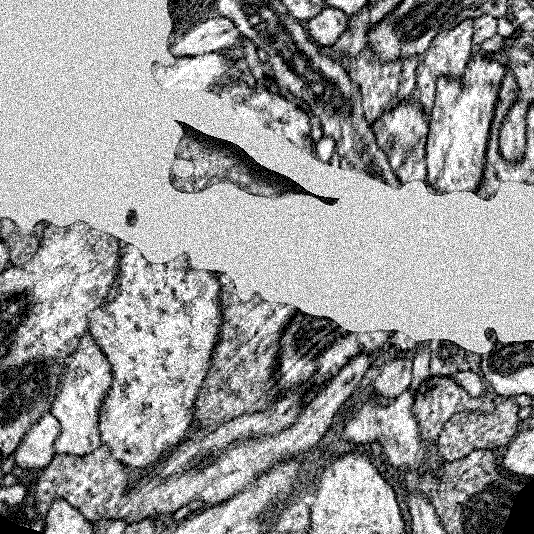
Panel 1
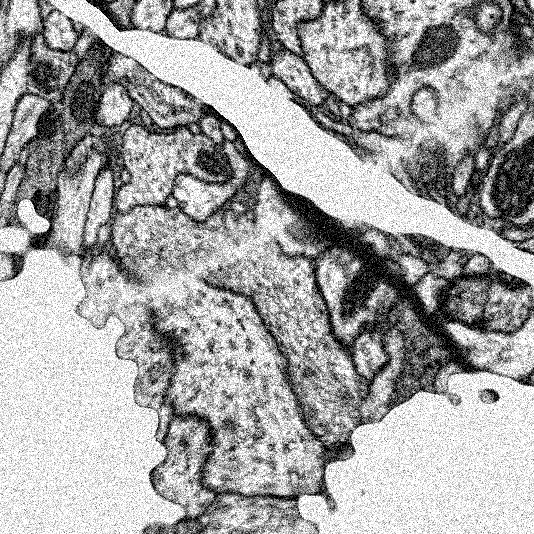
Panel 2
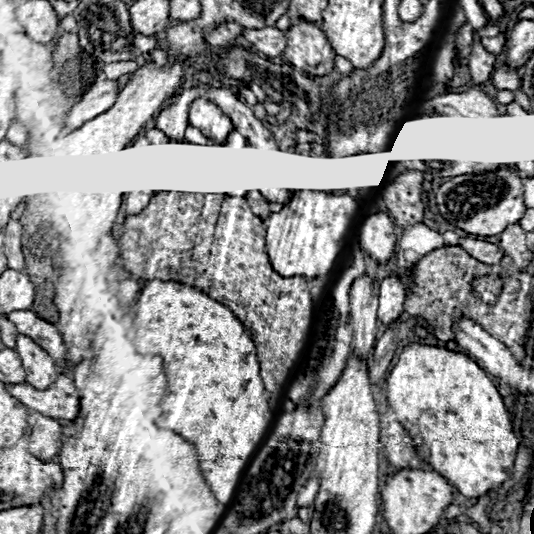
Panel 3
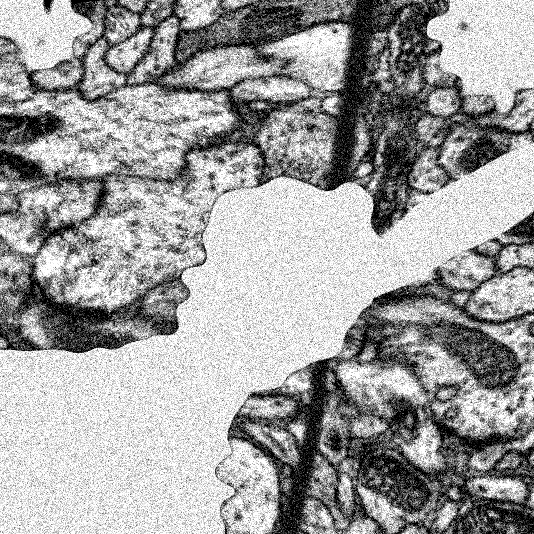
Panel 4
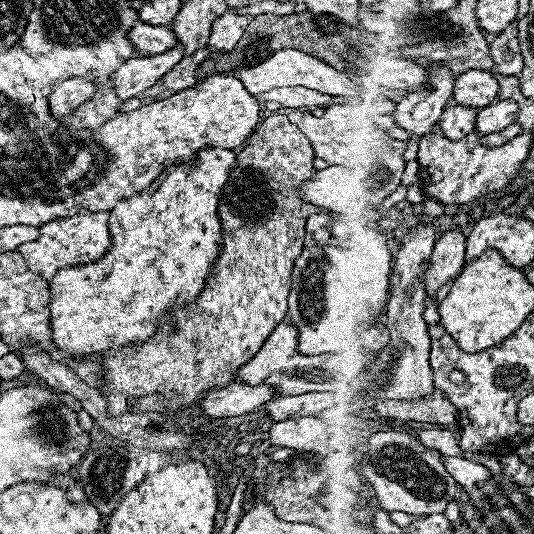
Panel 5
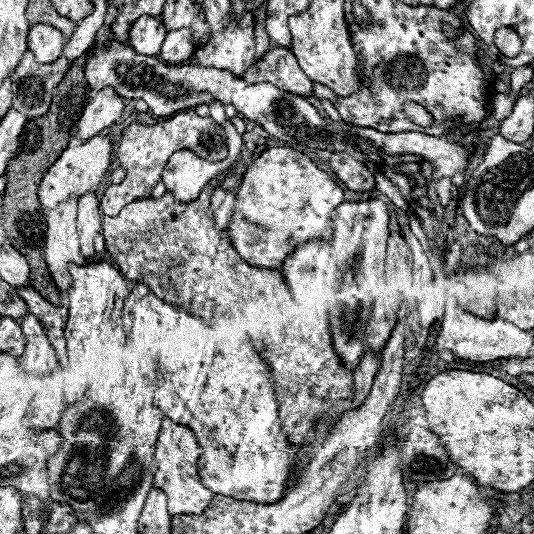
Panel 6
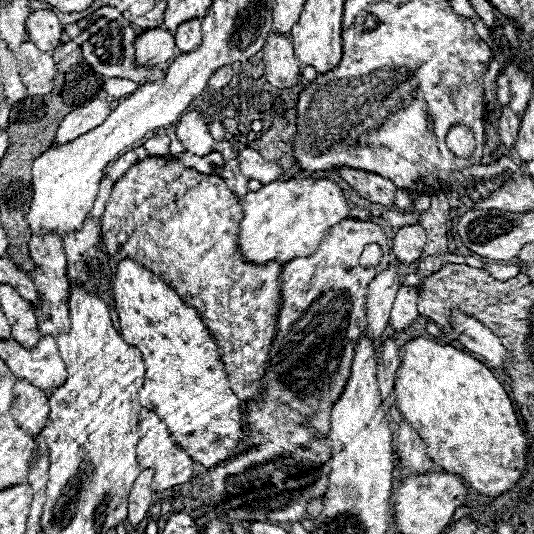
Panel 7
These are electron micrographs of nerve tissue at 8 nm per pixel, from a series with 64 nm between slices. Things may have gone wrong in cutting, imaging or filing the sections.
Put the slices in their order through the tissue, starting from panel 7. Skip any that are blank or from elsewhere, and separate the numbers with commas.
7, 3, 4, 1, 6, 2, 5

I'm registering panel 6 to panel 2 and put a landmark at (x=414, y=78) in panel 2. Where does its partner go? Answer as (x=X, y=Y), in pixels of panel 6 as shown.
(x=399, y=89)

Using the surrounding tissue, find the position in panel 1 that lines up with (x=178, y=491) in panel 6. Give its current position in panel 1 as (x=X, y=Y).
(x=73, y=426)

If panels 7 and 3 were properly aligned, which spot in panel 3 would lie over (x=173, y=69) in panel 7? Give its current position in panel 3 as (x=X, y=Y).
(x=167, y=38)

